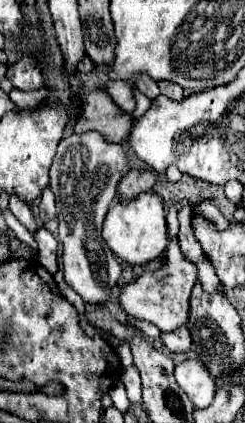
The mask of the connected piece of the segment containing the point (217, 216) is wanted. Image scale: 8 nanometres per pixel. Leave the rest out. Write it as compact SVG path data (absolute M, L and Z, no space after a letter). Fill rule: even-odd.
M201 203L195 207L195 213L212 221L218 230L224 230L229 227L229 221L223 216L221 211L211 203Z

